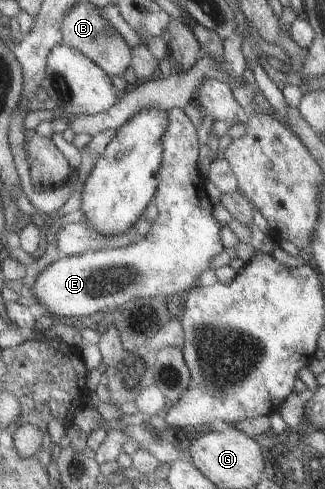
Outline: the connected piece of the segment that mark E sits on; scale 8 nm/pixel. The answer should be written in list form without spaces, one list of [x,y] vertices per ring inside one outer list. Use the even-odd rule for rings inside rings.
[[[181,108],[167,112],[168,124],[162,137],[162,158],[159,168],[159,186],[152,200],[158,208],[158,218],[151,222],[145,237],[123,247],[109,247],[97,251],[85,250],[72,256],[60,257],[49,264],[37,276],[31,292],[53,317],[75,316],[77,320],[94,312],[124,309],[134,298],[168,296],[179,301],[192,287],[198,285],[198,277],[227,245],[223,235],[227,226],[212,215],[214,206],[205,191],[205,183],[198,168],[199,140],[197,128],[188,120]]]

